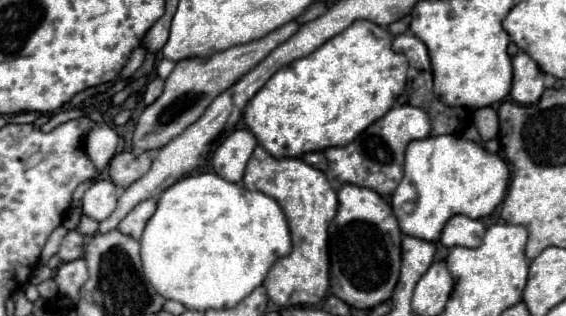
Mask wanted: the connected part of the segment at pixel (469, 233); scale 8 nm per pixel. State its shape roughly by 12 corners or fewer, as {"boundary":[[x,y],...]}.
{"boundary":[[453,216],[441,234],[447,248],[477,248],[485,224]]}

